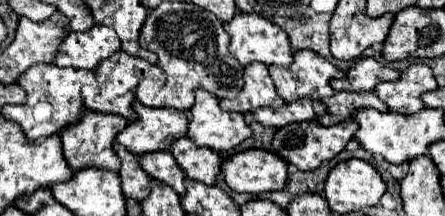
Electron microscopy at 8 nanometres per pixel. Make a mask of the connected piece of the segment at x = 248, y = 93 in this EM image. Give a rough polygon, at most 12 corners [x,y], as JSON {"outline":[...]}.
{"outline":[[244,66],[244,88],[236,100],[220,100],[224,110],[248,114],[262,106],[280,108],[268,66]]}

